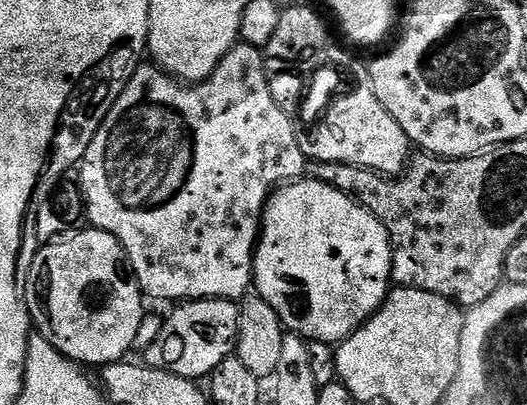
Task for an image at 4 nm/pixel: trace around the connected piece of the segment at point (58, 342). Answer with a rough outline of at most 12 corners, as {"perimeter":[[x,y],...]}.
{"perimeter":[[76,228],[27,276],[32,326],[83,367],[124,360],[145,294],[119,240]]}

